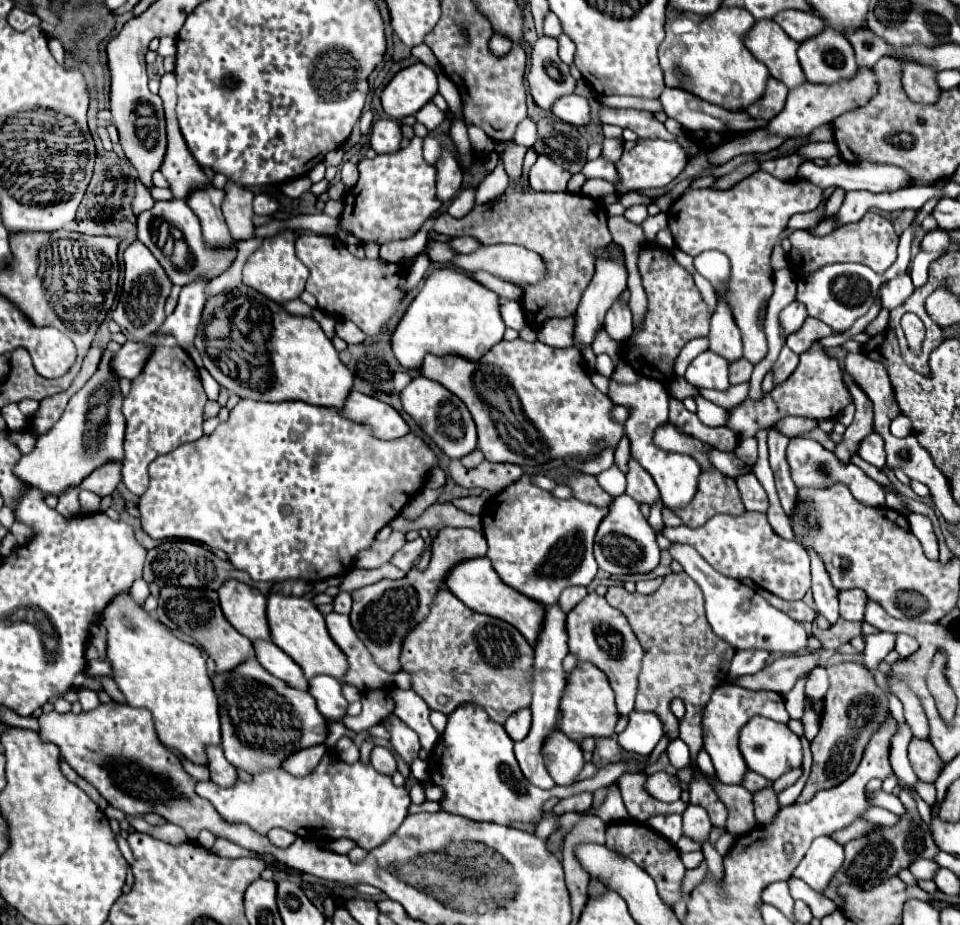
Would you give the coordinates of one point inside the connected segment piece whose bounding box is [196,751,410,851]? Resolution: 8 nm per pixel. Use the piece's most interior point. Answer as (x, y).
(336, 800)

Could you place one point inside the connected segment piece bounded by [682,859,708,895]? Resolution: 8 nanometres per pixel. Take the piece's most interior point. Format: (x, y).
(693, 876)

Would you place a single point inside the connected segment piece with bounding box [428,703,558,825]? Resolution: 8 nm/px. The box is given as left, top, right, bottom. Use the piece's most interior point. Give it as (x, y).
(473, 763)

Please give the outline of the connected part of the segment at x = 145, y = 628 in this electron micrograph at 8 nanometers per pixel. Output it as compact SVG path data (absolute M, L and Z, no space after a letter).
M130 593L116 597L100 617L100 623L108 629L108 651L106 659L112 663L112 679L118 683L120 691L126 697L126 703L132 707L144 707L152 713L158 739L172 751L178 751L182 757L190 759L196 765L208 765L206 747L220 745L220 717L218 717L218 699L208 677L206 659L202 653L172 635L156 617L148 615L140 605L136 605Z

